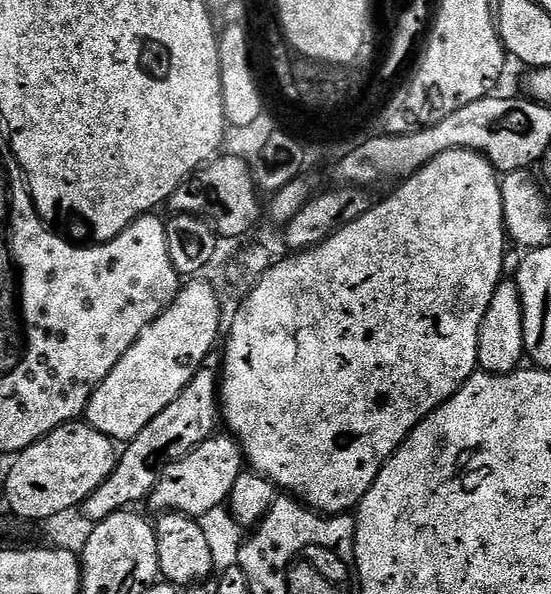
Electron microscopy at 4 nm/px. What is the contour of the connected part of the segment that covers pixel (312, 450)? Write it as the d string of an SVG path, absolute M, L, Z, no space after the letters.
M452 150L435 156L427 165L412 174L410 178L400 183L401 187L394 192L390 198L385 198L381 203L370 205L369 210L363 216L359 216L351 224L339 228L333 232L327 240L323 240L317 246L309 250L298 250L290 253L290 258L274 261L273 267L255 284L255 288L245 298L240 299L237 315L233 323L228 323L229 339L225 342L225 367L222 365L219 370L219 414L223 419L223 426L232 437L236 438L241 445L241 452L248 469L259 474L267 481L272 482L278 491L292 496L305 503L311 510L317 511L322 516L336 516L352 511L363 496L375 484L375 476L385 466L385 461L398 450L403 444L405 437L420 424L427 415L439 409L444 402L451 397L458 388L478 369L477 345L479 344L479 328L483 324L483 316L487 312L487 304L491 304L491 296L495 296L495 288L503 281L503 256L507 249L507 235L504 220L504 200L502 198L502 183L499 181L498 171L494 170L482 154L476 154L473 150Z

